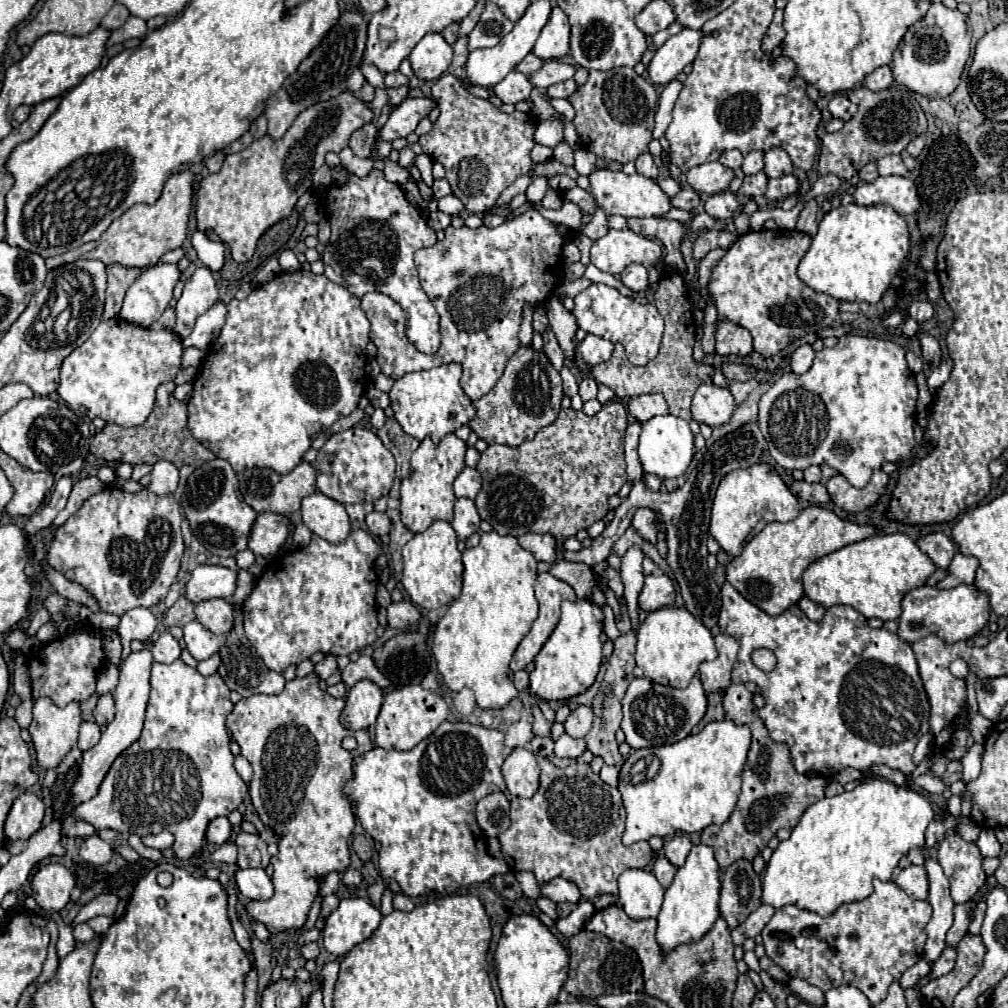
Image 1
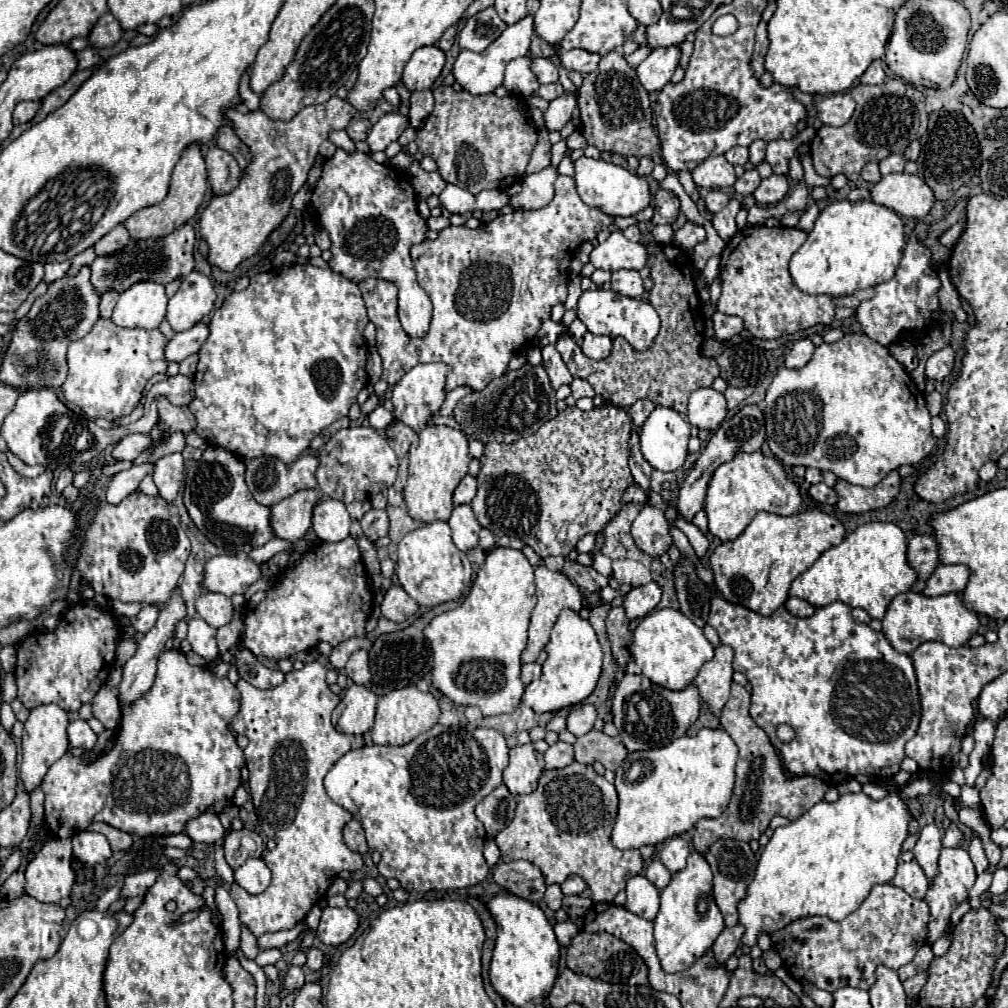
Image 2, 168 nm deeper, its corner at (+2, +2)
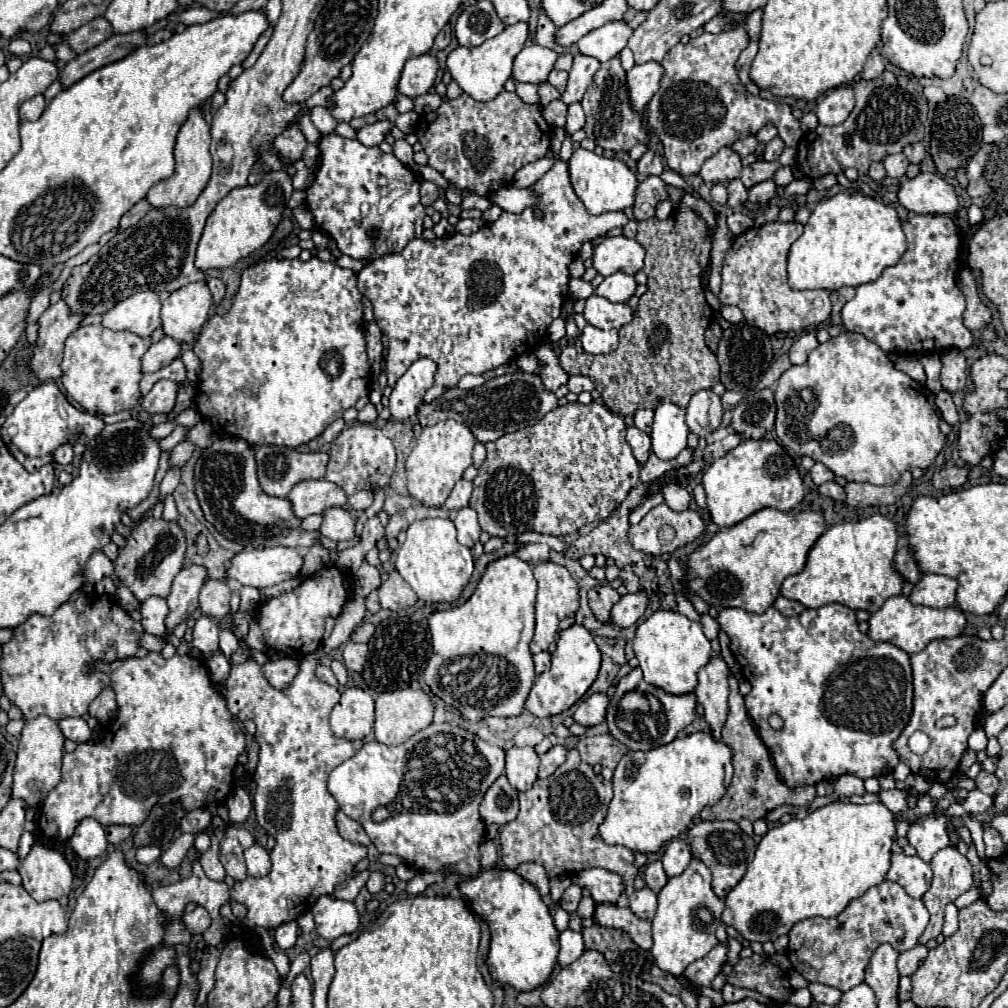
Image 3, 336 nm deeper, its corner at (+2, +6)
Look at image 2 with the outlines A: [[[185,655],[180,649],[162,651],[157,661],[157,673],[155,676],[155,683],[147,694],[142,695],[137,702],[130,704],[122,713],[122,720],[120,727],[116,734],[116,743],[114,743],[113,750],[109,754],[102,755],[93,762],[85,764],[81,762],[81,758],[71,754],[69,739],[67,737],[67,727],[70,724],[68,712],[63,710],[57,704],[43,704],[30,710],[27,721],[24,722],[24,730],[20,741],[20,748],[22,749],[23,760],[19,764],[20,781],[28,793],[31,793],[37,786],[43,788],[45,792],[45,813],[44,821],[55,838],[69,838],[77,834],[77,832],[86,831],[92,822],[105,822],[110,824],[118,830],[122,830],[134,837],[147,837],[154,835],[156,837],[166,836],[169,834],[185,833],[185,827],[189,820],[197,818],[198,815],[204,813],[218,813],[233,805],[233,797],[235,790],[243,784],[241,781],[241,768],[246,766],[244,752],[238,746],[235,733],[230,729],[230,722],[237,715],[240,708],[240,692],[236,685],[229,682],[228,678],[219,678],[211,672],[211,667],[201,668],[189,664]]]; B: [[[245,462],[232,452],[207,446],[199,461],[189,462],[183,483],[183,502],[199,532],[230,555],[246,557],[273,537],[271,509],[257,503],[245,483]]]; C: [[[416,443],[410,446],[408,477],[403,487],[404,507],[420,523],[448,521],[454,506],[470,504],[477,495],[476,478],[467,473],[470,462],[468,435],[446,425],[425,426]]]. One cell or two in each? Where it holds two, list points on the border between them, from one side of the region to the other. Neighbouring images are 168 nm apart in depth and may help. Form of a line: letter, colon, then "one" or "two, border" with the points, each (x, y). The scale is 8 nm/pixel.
A: two, border (69, 750), (46, 772), (39, 783), (40, 785)
B: one
C: two, border (467, 474), (458, 482), (453, 490), (451, 499), (454, 505)

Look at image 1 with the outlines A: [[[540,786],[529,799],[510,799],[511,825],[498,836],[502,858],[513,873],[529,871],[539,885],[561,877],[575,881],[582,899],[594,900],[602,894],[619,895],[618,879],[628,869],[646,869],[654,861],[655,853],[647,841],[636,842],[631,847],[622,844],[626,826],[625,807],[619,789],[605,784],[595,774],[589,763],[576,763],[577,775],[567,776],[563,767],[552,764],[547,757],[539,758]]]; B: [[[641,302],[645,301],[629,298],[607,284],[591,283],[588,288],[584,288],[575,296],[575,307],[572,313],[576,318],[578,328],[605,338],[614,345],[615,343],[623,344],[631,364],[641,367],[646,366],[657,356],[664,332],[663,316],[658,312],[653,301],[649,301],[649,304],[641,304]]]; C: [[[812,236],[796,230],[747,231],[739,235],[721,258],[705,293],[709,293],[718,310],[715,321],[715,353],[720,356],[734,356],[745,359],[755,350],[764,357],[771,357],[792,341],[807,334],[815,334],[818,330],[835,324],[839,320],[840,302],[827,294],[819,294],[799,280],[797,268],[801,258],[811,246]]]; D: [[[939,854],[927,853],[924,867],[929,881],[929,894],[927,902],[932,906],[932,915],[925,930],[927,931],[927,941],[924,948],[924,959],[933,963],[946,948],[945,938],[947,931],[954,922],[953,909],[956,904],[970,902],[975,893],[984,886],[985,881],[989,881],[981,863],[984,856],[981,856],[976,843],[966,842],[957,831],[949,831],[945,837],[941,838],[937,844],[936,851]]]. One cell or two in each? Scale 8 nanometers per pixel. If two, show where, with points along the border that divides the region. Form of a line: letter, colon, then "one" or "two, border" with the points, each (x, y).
A: one
B: one
C: two, border (718, 319), (726, 318), (742, 325), (750, 333), (754, 349)
D: two, border (934, 855), (948, 880), (950, 897), (955, 904)

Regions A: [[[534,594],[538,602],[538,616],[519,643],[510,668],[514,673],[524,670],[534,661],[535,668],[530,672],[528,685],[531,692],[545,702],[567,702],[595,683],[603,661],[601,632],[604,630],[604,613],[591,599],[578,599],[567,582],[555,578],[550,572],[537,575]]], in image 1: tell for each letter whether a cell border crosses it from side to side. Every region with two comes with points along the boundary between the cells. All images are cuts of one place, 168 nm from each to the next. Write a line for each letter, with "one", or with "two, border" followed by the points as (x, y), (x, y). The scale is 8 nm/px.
A: two, border (578, 599), (566, 599), (559, 606), (560, 616), (558, 621), (534, 660)

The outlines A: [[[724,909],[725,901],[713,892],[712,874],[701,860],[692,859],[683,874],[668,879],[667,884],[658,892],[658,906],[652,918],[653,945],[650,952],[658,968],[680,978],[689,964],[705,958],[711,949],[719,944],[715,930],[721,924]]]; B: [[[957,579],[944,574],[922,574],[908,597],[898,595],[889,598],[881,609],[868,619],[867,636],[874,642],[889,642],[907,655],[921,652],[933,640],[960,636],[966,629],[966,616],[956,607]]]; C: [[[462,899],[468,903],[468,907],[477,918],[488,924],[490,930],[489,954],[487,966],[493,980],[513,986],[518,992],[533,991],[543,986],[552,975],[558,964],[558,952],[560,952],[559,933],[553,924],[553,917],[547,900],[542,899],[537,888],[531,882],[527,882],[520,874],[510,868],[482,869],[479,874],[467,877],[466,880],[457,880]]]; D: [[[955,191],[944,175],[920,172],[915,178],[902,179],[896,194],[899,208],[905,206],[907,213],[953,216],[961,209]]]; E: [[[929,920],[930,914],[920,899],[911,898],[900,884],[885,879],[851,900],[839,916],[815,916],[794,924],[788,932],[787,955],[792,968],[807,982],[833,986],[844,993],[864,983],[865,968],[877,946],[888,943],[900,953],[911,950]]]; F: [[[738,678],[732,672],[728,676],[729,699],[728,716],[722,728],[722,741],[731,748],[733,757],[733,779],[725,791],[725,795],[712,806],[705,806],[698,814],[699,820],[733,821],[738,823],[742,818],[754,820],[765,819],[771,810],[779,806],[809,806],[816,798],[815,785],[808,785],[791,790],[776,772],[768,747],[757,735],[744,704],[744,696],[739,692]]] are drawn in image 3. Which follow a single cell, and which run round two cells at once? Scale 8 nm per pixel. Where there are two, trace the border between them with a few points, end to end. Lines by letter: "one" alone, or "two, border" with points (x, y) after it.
A: one
B: two, border (909, 598), (912, 603), (939, 609), (955, 605)
C: one
D: one
E: one
F: one

